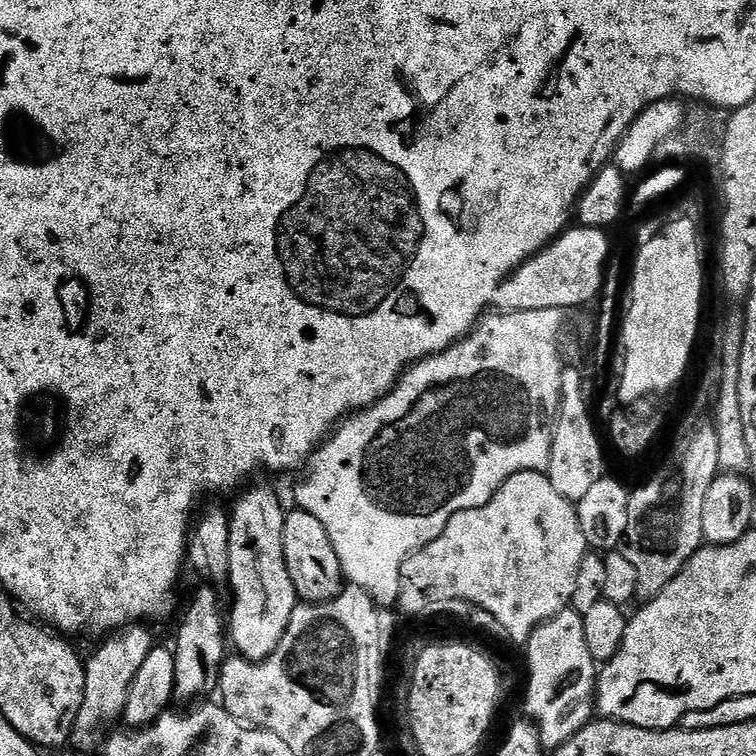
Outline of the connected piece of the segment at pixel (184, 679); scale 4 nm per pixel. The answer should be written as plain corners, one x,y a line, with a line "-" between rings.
200,586
196,597
188,604
184,612
184,621
176,632
174,643
174,682
176,683
175,699
196,702
207,692
215,693
220,682
220,667
224,665
226,651
226,608
220,605
220,596
215,587

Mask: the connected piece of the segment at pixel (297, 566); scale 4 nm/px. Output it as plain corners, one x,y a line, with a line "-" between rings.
292,510
284,518
284,549
286,566
294,582
297,597
305,604
325,604
343,592
346,587
344,571
334,554
334,542
314,514

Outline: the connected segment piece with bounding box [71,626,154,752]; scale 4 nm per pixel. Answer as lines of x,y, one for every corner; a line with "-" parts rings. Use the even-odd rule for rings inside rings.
129,626
115,634
109,635
103,641
104,645
93,654
87,657
84,665
86,674
86,690
82,698
82,706
78,710
78,718
74,722
71,743
77,744
84,752
92,752
101,747
105,739
104,727
119,721
126,710
126,698
130,694
130,686
146,662
146,654
154,647
152,632
148,626

